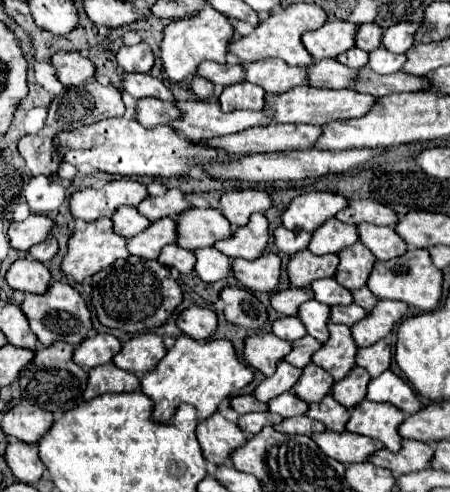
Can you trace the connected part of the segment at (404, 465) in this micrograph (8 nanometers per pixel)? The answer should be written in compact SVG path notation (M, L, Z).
M404 440L402 450L390 452L390 450L382 448L382 450L374 452L368 458L368 462L372 462L374 466L390 470L394 476L400 476L400 474L428 468L432 454L434 454L434 448L430 444L424 444L418 440Z

